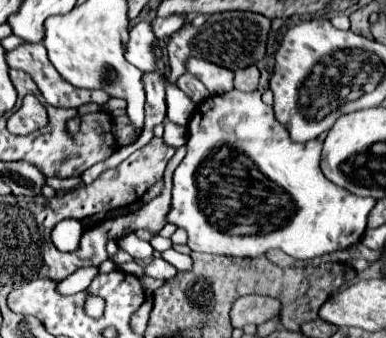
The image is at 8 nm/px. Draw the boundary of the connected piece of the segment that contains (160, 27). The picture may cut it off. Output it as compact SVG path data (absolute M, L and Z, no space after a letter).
M156 17L156 19L152 21L152 27L154 27L154 33L156 33L158 39L170 37L172 31L178 31L182 25L184 25L184 21L162 21L160 17Z

